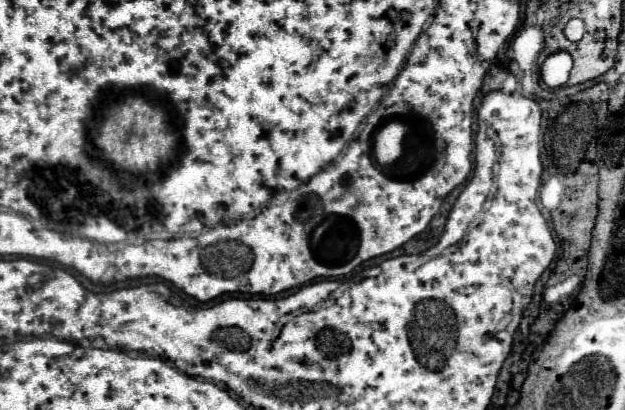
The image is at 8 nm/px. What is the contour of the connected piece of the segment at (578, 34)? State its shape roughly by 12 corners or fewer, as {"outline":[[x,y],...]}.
{"outline":[[570,20],[564,28],[568,40],[578,42],[584,34],[582,20]]}

